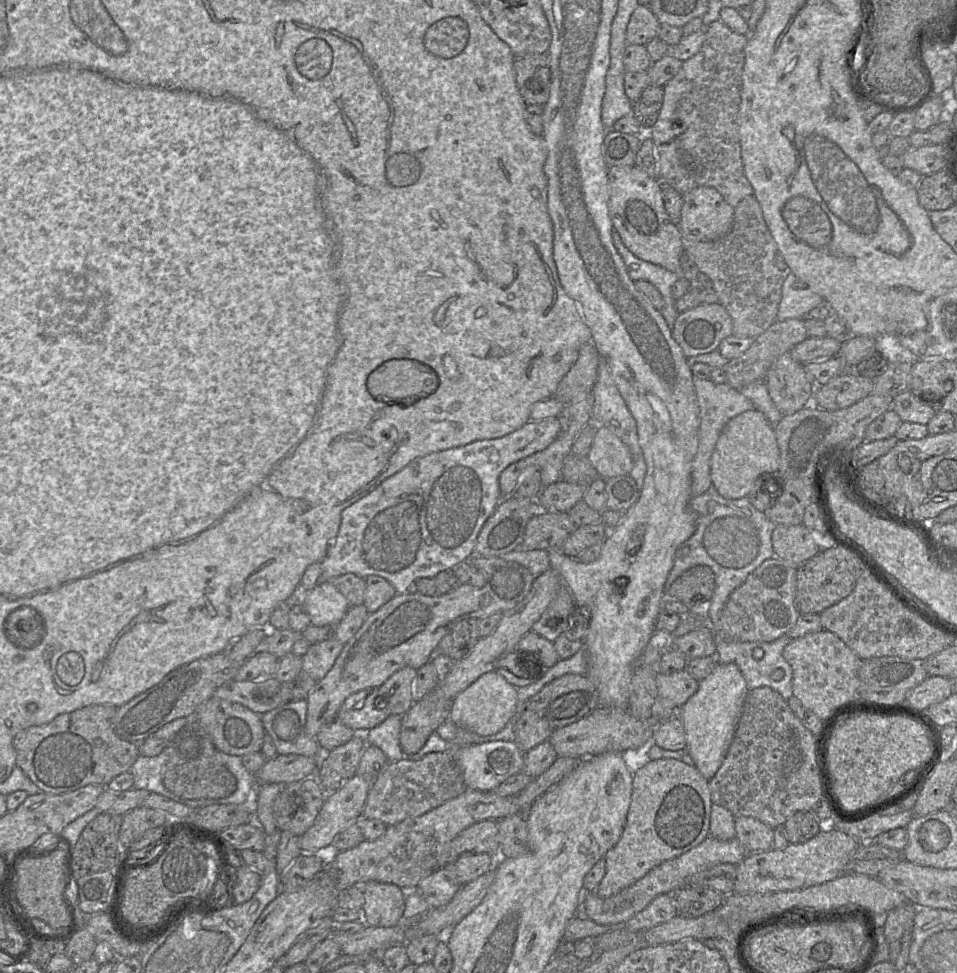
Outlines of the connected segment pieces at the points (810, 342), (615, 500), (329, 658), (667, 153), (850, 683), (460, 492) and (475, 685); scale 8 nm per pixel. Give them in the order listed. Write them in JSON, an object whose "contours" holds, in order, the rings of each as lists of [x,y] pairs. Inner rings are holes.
{"contours":[[[[830,336],[823,338],[807,337],[790,352],[796,361],[806,364],[837,356],[841,344],[841,339],[835,339]]],[[[629,474],[605,479],[605,490],[607,493],[606,508],[621,512],[625,512],[636,503],[641,493]]],[[[336,637],[310,645],[302,657],[302,671],[320,681],[334,665],[344,644]]],[[[721,20],[705,26],[705,40],[701,49],[683,61],[679,72],[664,86],[663,104],[654,126],[646,135],[655,146],[658,181],[668,184],[682,196],[693,188],[715,188],[724,200],[735,208],[744,198],[753,195],[753,187],[746,178],[741,158],[738,114],[741,103],[742,73],[748,35],[732,31]]],[[[822,629],[791,639],[783,656],[793,670],[793,696],[819,719],[828,716],[837,705],[858,697],[861,659],[833,632]]],[[[557,417],[530,420],[500,438],[477,440],[415,458],[341,512],[337,536],[321,561],[321,579],[332,581],[346,573],[356,574],[364,580],[370,575],[377,575],[388,580],[397,593],[418,592],[418,579],[434,577],[441,571],[453,569],[474,554],[481,528],[503,499],[499,488],[502,471],[512,463],[548,447],[559,432],[560,422]]],[[[489,671],[482,674],[451,701],[449,719],[459,728],[488,736],[506,725],[515,711],[516,703],[517,688],[496,671]]]]}

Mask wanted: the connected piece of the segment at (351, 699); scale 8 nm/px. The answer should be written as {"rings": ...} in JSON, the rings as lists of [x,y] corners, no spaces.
{"rings":[[[371,687],[351,694],[341,705],[337,717],[343,724],[352,728],[356,733],[366,733],[368,730],[382,723],[390,716],[387,708],[380,709],[376,705],[378,687]]]}

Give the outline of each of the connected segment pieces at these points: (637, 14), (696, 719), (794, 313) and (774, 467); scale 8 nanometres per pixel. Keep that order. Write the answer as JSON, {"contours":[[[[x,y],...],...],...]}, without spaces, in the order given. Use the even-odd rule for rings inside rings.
{"contours":[[[[638,5],[632,13],[626,30],[627,44],[645,45],[658,36],[660,22],[649,5]]],[[[717,662],[713,671],[699,682],[694,695],[677,710],[686,734],[686,752],[708,781],[728,752],[748,692],[745,678],[736,664]]],[[[788,273],[782,285],[782,298],[779,303],[777,319],[805,319],[808,313],[824,299],[813,292],[809,286],[793,273]]],[[[756,408],[745,411],[724,426],[711,456],[710,476],[712,485],[726,499],[749,497],[764,477],[778,474],[780,450],[774,426]]]]}

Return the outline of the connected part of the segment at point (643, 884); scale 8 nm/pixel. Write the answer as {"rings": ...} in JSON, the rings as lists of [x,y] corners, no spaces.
{"rings":[[[709,835],[698,846],[652,868],[634,884],[609,898],[600,898],[595,892],[584,891],[582,894],[582,913],[585,917],[599,925],[625,923],[648,906],[657,896],[673,894],[681,888],[687,887],[689,879],[696,873],[718,864],[729,863],[738,865],[747,855],[747,851],[736,837],[720,841]]]}

